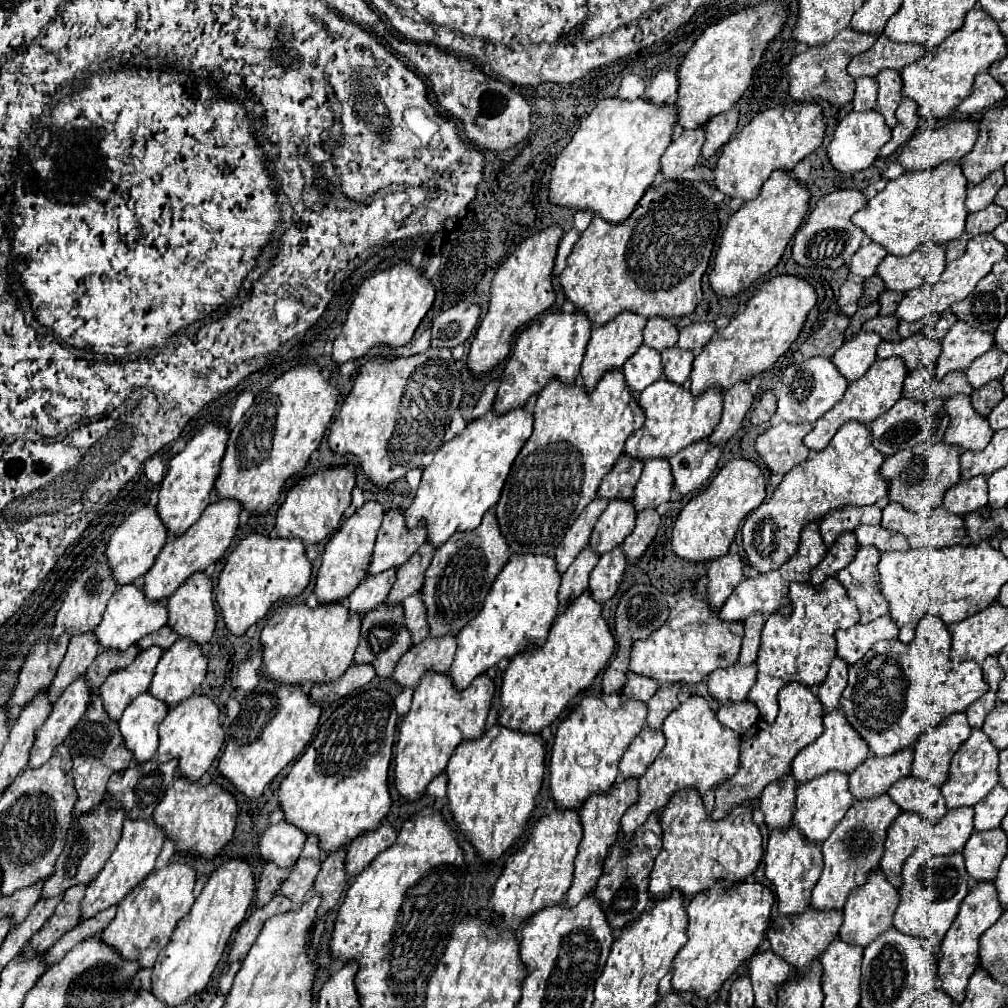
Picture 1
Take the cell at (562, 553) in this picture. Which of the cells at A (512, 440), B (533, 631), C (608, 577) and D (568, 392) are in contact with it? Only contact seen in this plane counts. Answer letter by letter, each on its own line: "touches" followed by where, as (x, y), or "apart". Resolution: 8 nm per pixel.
A: apart
B: touches (556, 565)
C: apart
D: touches (572, 523)

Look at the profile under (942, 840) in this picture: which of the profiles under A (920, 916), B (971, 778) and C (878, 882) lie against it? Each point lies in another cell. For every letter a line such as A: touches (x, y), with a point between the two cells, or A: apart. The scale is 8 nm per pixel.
A: touches (940, 854)
B: touches (960, 806)
C: apart

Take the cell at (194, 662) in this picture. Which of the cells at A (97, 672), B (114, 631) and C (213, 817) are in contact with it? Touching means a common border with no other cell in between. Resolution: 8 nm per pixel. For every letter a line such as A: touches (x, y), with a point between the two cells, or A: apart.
A: apart
B: apart
C: apart

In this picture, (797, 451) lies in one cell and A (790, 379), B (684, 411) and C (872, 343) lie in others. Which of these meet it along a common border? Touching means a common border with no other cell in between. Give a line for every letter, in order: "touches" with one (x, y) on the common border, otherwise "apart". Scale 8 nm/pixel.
A: touches (797, 423)
B: apart
C: apart

